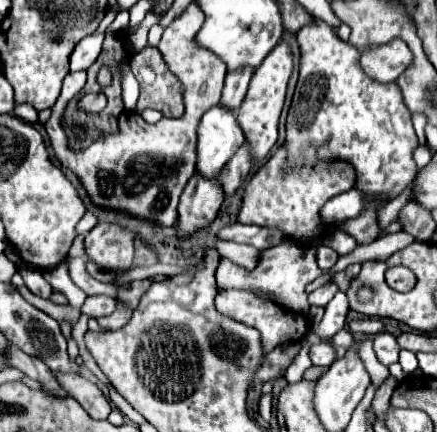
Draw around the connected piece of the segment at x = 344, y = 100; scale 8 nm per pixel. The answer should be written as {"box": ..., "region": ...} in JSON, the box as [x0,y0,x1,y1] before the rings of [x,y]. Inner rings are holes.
{"box":[285,19,419,245],"region":[[[317,19],[313,25],[303,27],[297,33],[297,43],[299,43],[299,81],[295,87],[295,95],[291,101],[291,109],[287,115],[287,139],[285,145],[289,145],[289,155],[287,155],[287,165],[289,169],[299,169],[299,167],[315,167],[317,163],[329,163],[329,161],[347,161],[355,169],[355,189],[365,195],[365,209],[357,217],[349,221],[341,221],[341,229],[349,233],[351,237],[357,239],[359,245],[367,245],[379,237],[379,219],[377,219],[377,209],[385,205],[387,201],[395,199],[405,187],[411,185],[413,177],[417,175],[417,165],[411,157],[413,149],[419,145],[413,123],[411,123],[411,113],[405,109],[401,101],[401,93],[395,83],[377,83],[369,79],[363,69],[359,67],[359,51],[351,45],[345,43],[337,37],[335,29],[325,25],[325,21]],[[373,199],[381,199],[381,203],[373,205]]]}

